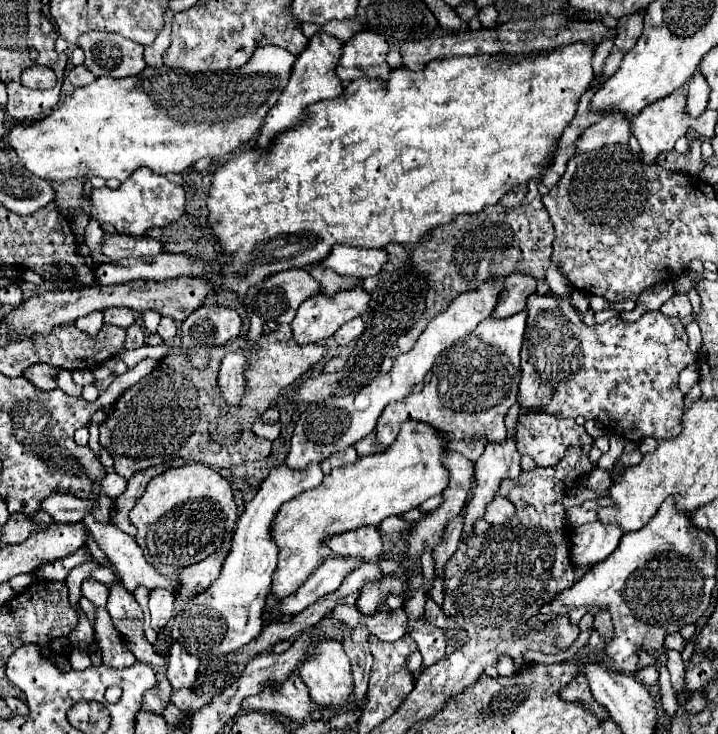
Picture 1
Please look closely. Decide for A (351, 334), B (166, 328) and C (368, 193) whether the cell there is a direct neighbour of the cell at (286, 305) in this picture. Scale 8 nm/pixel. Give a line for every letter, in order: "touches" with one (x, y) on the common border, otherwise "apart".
A: apart
B: apart
C: touches (271, 275)

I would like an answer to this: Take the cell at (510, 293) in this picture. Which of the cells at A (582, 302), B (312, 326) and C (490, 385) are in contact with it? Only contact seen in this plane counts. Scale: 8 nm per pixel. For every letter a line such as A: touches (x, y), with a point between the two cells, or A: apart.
A: apart
B: apart
C: touches (507, 317)

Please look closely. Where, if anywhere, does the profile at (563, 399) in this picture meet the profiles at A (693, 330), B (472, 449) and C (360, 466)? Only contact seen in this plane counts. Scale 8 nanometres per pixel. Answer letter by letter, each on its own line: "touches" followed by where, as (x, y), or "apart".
A: touches (688, 342)
B: apart
C: apart

